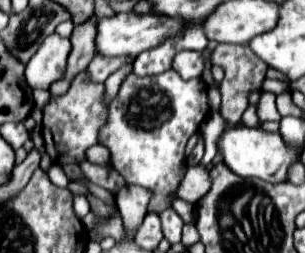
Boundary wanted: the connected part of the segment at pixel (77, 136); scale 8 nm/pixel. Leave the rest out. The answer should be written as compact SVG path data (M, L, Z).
M85 74L75 76L69 92L63 96L51 96L51 100L43 108L43 140L45 152L55 164L75 164L87 160L85 152L99 142L99 130L105 126L109 118L109 104L105 104L105 86L91 84Z

